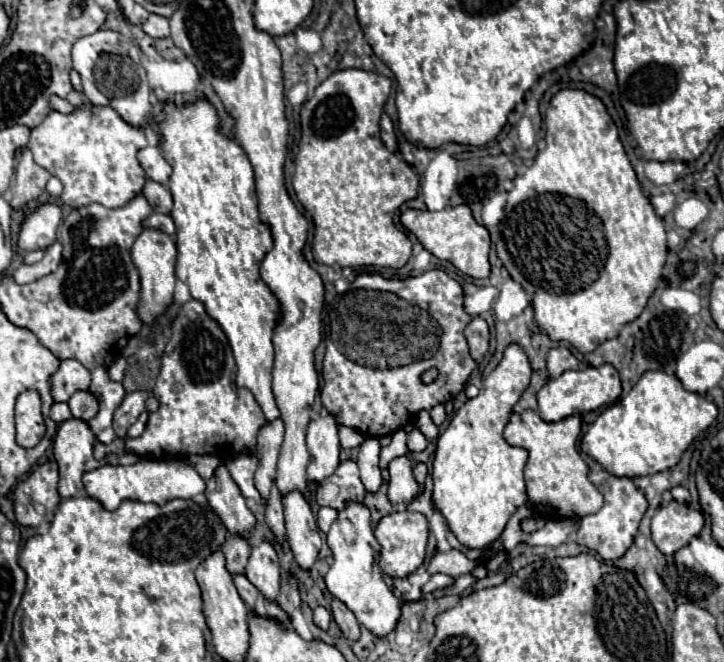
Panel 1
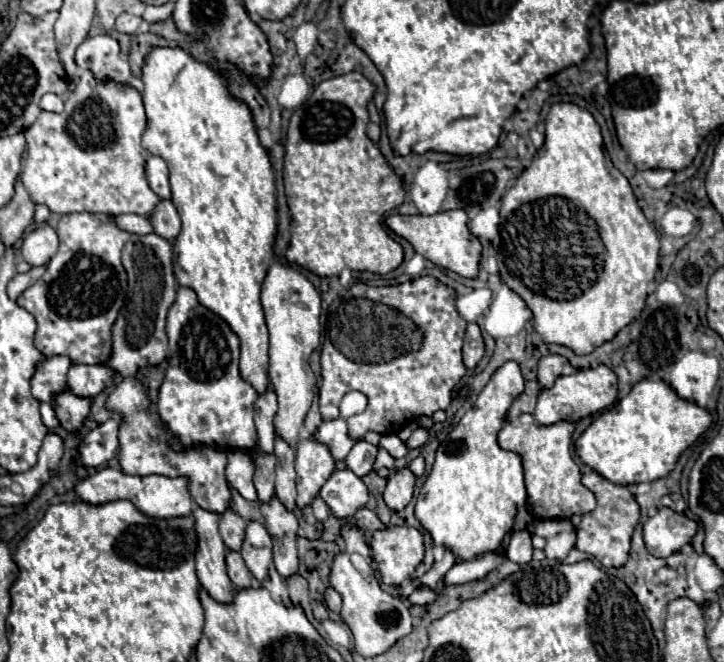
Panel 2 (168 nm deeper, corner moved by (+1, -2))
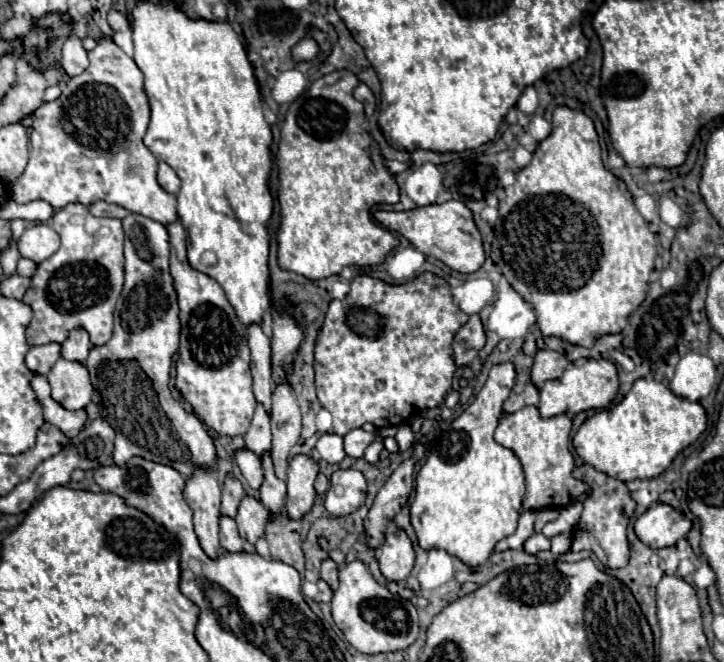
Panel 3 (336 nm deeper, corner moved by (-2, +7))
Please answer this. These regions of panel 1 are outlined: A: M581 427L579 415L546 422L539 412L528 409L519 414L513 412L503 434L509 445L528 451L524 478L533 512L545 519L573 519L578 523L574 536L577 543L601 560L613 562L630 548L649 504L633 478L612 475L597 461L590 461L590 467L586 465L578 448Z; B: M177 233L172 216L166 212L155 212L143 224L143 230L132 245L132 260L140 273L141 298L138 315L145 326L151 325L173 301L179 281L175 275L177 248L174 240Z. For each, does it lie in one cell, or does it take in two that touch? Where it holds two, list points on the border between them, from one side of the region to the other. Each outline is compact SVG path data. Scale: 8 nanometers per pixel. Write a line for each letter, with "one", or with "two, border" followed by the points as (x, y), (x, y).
A: two, border (589, 467), (589, 480), (602, 495), (602, 504), (596, 511), (586, 514), (577, 522)
B: two, border (143, 228), (151, 226), (160, 229), (173, 239)

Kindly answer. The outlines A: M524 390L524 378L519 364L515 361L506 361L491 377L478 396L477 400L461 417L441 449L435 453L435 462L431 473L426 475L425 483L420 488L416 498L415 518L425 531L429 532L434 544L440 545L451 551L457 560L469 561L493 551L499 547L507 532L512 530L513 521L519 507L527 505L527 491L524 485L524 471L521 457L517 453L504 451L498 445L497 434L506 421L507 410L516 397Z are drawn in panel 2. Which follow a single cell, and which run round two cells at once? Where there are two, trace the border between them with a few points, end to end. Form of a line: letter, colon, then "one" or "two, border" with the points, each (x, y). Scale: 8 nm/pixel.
A: one

